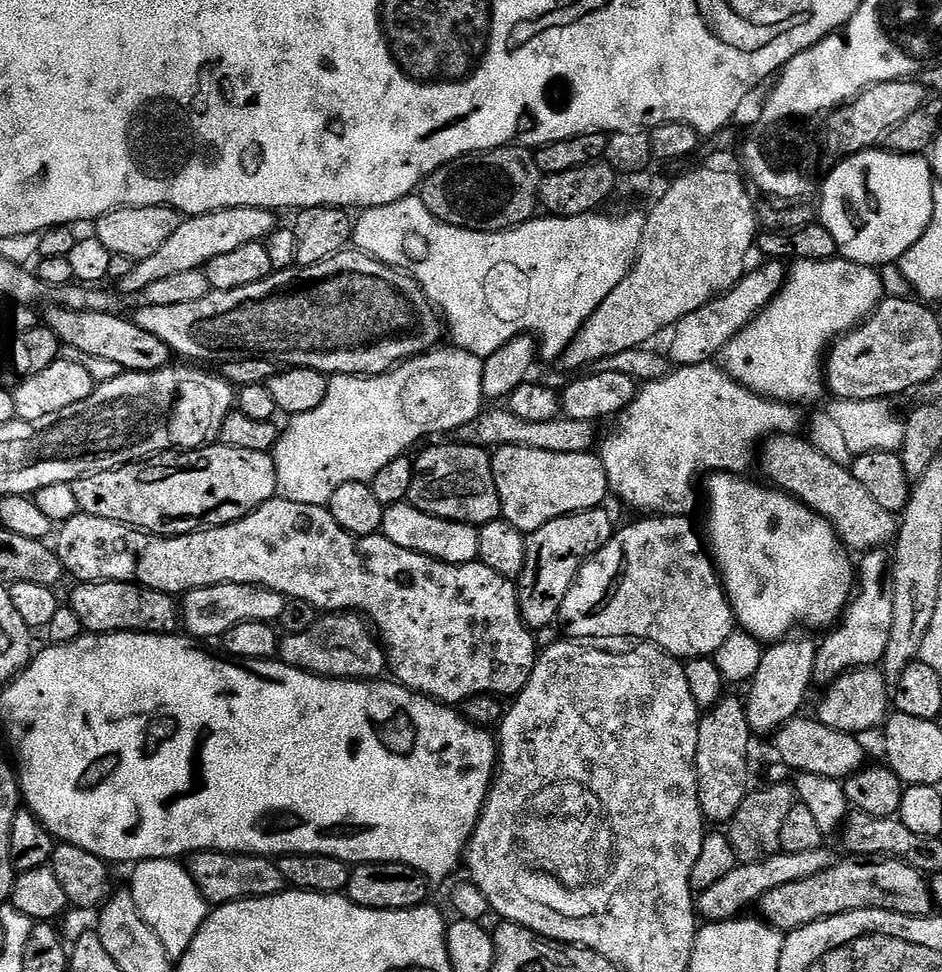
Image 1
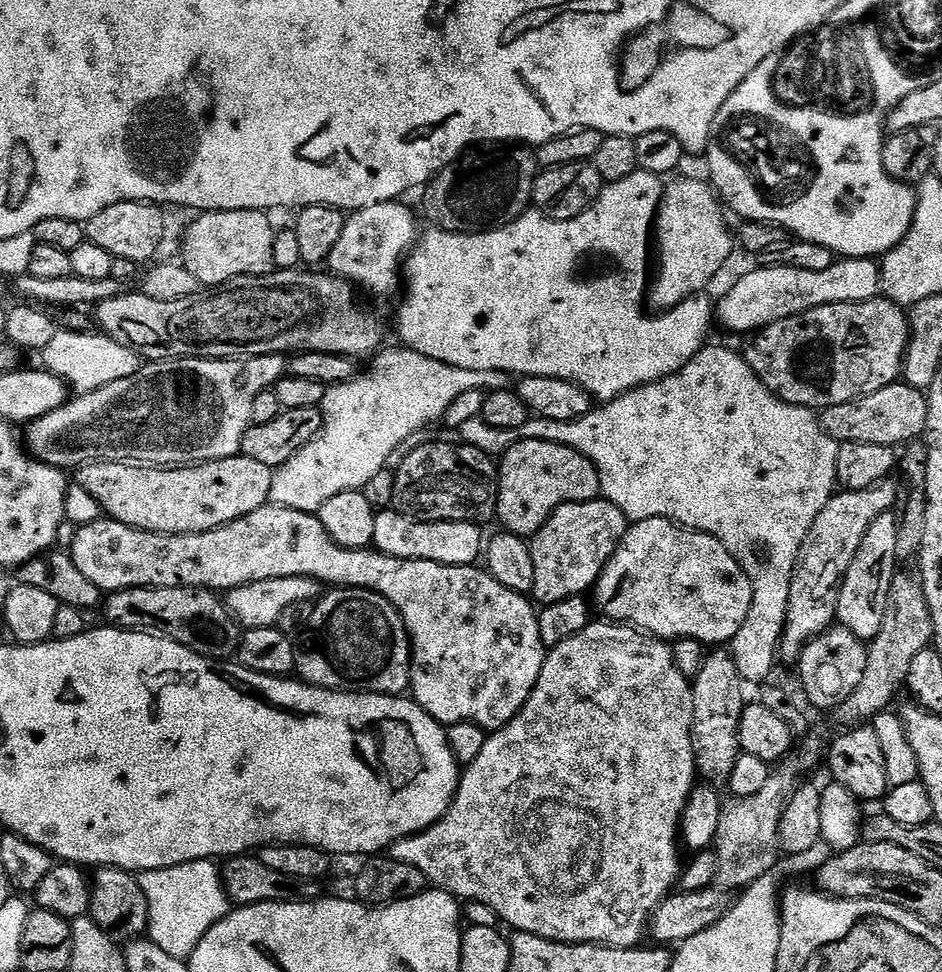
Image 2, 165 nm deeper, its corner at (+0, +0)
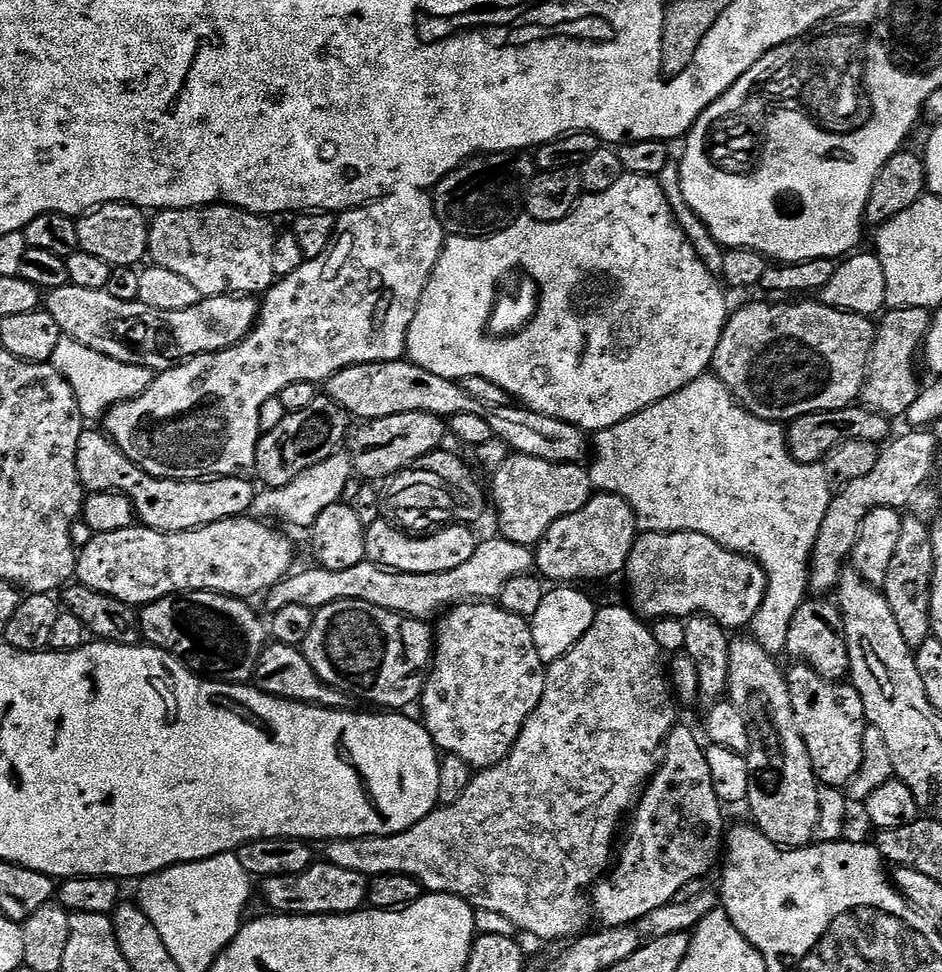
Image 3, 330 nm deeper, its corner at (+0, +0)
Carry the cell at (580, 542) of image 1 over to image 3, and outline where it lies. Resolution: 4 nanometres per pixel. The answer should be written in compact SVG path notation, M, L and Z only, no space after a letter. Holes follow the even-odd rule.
M615 494L593 495L582 510L574 510L574 514L566 514L566 518L558 518L550 530L534 548L534 568L545 581L555 582L560 586L572 586L576 580L604 580L607 576L619 577L628 565L630 550L634 546L638 535L638 525L634 510L620 496Z

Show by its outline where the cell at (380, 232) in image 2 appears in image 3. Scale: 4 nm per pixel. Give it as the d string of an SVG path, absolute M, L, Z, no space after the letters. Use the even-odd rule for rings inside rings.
M409 188L393 195L385 196L382 200L363 205L359 208L349 208L339 213L336 222L336 233L330 246L318 258L305 260L304 265L294 274L277 279L267 292L263 293L260 304L260 314L255 328L241 344L227 348L221 352L207 352L201 356L194 356L173 367L163 369L153 375L150 386L138 398L116 404L102 418L103 431L116 443L118 450L130 458L130 462L137 464L146 474L157 476L163 480L195 481L197 478L217 478L221 476L247 477L256 466L256 443L262 435L258 426L258 414L262 414L262 406L270 402L270 398L279 396L286 386L294 382L310 382L320 386L338 370L346 370L346 366L355 364L373 364L374 362L394 362L405 359L408 350L408 331L410 322L414 322L414 314L418 314L418 302L422 298L422 290L426 290L426 282L438 262L444 249L446 233L440 224L432 196L423 188Z

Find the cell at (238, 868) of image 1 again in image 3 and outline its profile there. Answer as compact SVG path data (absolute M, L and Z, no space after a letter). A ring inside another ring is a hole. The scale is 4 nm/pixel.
M313 862L302 874L289 876L263 877L264 900L271 911L285 916L341 916L351 912L359 912L368 904L369 877L358 874L358 870L346 870L342 866L334 866L327 862Z

